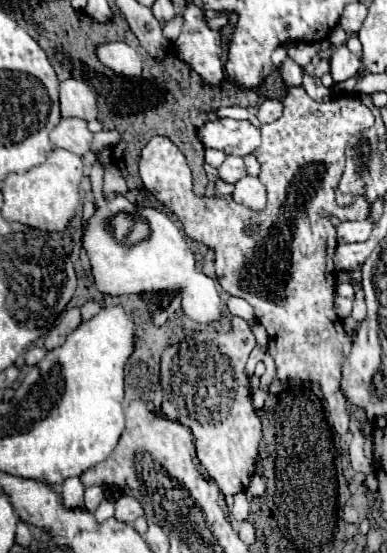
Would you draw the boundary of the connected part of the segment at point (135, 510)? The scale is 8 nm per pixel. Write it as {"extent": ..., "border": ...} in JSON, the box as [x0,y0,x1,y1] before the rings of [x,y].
{"extent":[115,496,145,524],"border":[[[121,496],[117,502],[115,502],[115,518],[119,518],[119,522],[127,522],[127,524],[133,524],[139,516],[145,516],[143,514],[143,508],[139,506],[139,502],[131,496]]]}

